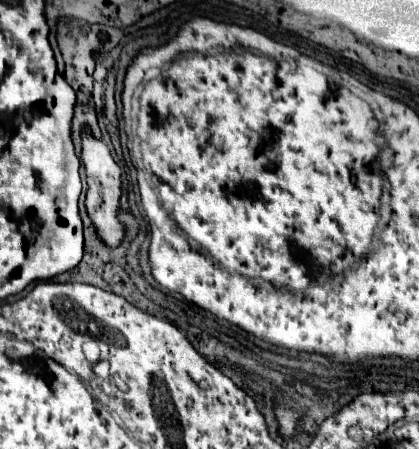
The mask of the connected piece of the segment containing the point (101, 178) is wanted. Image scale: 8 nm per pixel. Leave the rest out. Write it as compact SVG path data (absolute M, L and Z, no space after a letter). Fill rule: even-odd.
M82 126L80 138L82 138L82 162L84 162L84 170L86 170L86 182L88 182L88 194L86 194L88 214L90 214L92 222L94 222L96 232L102 238L102 242L108 244L108 246L118 246L118 244L122 244L122 240L126 236L124 226L116 218L118 200L120 200L120 194L122 194L120 168L112 160L110 148L100 138L96 138L88 126Z

